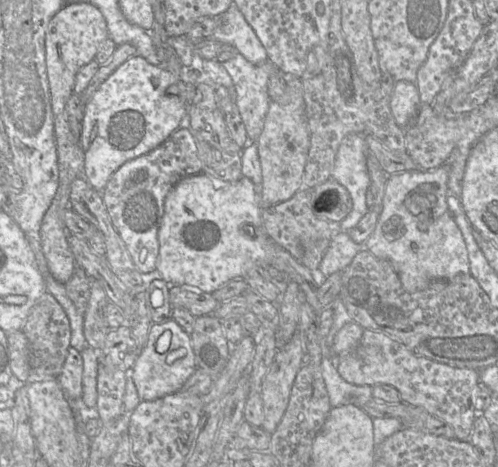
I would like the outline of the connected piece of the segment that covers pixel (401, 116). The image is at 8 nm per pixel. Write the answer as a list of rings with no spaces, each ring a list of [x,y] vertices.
[[[406,80],[395,81],[389,104],[397,125],[406,128],[421,105],[415,83]]]

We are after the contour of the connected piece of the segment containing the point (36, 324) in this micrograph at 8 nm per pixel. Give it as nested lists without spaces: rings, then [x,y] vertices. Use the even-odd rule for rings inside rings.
[[[45,292],[30,308],[26,323],[21,331],[30,345],[30,369],[33,380],[57,378],[71,347],[71,329],[64,309],[49,292]]]

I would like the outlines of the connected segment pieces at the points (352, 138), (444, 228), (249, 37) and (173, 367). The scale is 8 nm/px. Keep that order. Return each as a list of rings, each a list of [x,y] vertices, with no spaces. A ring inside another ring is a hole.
[[[347,134],[339,144],[330,178],[341,184],[352,201],[347,216],[335,226],[335,231],[348,231],[366,214],[365,201],[370,178],[366,165],[368,146],[363,135]]]
[[[448,164],[432,170],[416,169],[388,175],[375,230],[364,243],[364,248],[374,256],[388,261],[393,266],[408,293],[421,291],[434,280],[470,273],[468,252],[462,233],[446,204],[448,177]]]
[[[234,2],[227,11],[213,18],[217,18],[217,27],[207,40],[233,46],[253,64],[268,60],[265,48]]]
[[[171,319],[162,324],[152,324],[148,340],[131,368],[130,375],[140,400],[152,401],[178,392],[196,369],[190,335]]]

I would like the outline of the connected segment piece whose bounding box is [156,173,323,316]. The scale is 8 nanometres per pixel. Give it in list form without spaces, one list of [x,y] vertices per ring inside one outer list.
[[[200,173],[179,180],[165,198],[158,241],[159,256],[156,270],[161,273],[162,279],[169,285],[187,286],[212,293],[234,279],[243,278],[252,267],[273,266],[298,284],[307,303],[317,316],[323,310],[317,296],[320,278],[268,235],[262,219],[259,190],[245,176],[241,176],[234,182],[228,182],[206,173]]]

